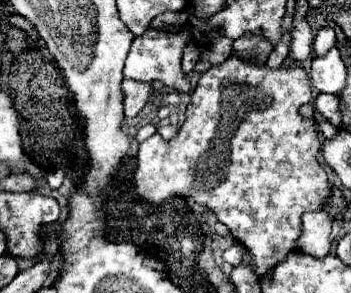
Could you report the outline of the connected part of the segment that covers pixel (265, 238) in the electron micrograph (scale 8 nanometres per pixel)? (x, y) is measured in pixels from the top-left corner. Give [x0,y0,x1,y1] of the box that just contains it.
[134,54,332,276]

